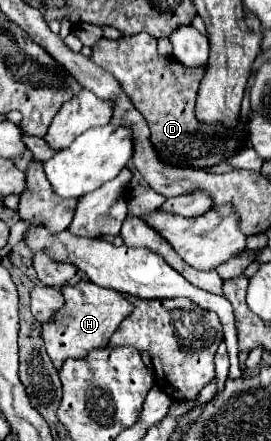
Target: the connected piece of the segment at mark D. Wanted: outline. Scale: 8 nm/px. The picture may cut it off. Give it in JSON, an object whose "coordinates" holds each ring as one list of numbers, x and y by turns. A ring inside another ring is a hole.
{"coordinates":[[138,33,132,37,120,37,120,39,100,39,96,43,96,51,92,53,92,59,96,65,112,73,124,93,130,97,134,107,144,115,152,137,150,141,154,143,158,155,162,161,178,167,212,167,218,165,220,161,226,161,234,151,236,145,240,145,242,135,240,131,246,129,242,121,238,127,228,129,222,125,202,125,194,117,194,103,196,103,196,93,200,79,204,75,204,67,184,67,182,63,174,59,164,59,158,57,156,51,156,39]]}

